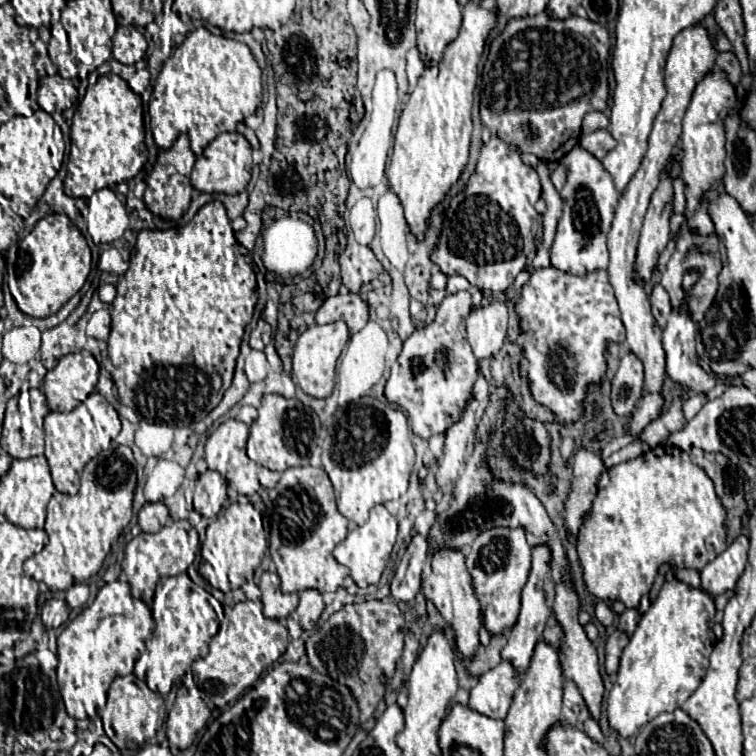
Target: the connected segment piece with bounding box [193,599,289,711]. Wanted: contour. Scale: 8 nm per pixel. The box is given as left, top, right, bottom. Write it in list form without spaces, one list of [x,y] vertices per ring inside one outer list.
[[[259,599],[225,606],[225,618],[220,623],[218,633],[211,639],[209,655],[193,663],[197,687],[205,691],[211,703],[223,711],[229,709],[239,699],[239,695],[247,687],[251,687],[259,679],[259,675],[267,667],[271,667],[287,649],[287,627],[281,625],[277,619],[263,617],[261,609],[263,605]]]

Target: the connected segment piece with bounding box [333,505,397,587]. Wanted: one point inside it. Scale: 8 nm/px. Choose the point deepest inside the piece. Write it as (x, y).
(366, 549)

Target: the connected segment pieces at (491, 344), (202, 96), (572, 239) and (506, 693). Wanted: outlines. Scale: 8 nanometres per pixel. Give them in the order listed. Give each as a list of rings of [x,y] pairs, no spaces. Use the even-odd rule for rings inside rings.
[[[491,301],[487,307],[471,309],[467,315],[467,337],[477,359],[491,359],[499,353],[507,331],[507,305]]]
[[[199,27],[191,31],[185,41],[171,53],[155,81],[149,101],[155,143],[161,149],[169,149],[179,133],[187,133],[191,139],[191,151],[201,155],[217,135],[235,131],[237,123],[253,115],[261,105],[261,95],[261,69],[249,47]]]
[[[575,145],[575,149],[571,149],[571,153],[561,159],[561,163],[567,169],[567,183],[561,189],[563,215],[559,219],[555,243],[551,247],[551,265],[573,275],[607,269],[609,253],[605,239],[611,229],[615,205],[619,203],[619,191],[615,189],[613,179],[603,163],[587,153],[581,145]]]
[[[501,661],[495,669],[489,669],[479,677],[479,683],[469,693],[467,705],[491,719],[503,719],[519,683],[521,677],[515,673],[513,665],[509,661]]]

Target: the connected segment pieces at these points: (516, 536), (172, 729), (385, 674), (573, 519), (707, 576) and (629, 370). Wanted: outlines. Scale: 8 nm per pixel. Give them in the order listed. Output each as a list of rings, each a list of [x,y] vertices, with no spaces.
[[[523,527],[487,529],[479,533],[479,537],[473,541],[471,547],[467,547],[465,557],[467,557],[467,569],[473,577],[475,595],[479,597],[485,615],[487,631],[493,635],[509,631],[517,621],[521,591],[531,571],[531,547],[525,539],[525,529]]]
[[[185,685],[179,687],[175,705],[167,717],[167,739],[177,749],[189,749],[195,735],[207,725],[211,710],[201,699],[199,691],[189,691]]]
[[[383,599],[345,605],[341,611],[333,613],[323,623],[323,627],[305,641],[305,647],[311,667],[315,671],[323,673],[325,669],[327,675],[335,675],[339,683],[347,685],[353,691],[353,697],[359,703],[361,723],[365,723],[377,709],[377,703],[383,699],[385,685],[391,679],[397,661],[401,659],[403,637],[403,613],[395,603]]]
[[[581,449],[573,457],[573,481],[565,505],[565,523],[573,535],[579,533],[583,517],[597,495],[597,483],[603,469],[605,467],[599,453]]]
[[[739,535],[723,553],[701,569],[701,589],[709,595],[721,595],[735,589],[745,565],[747,565],[749,537]]]
[[[625,351],[611,383],[611,403],[617,415],[631,415],[643,391],[643,365],[635,353]]]

